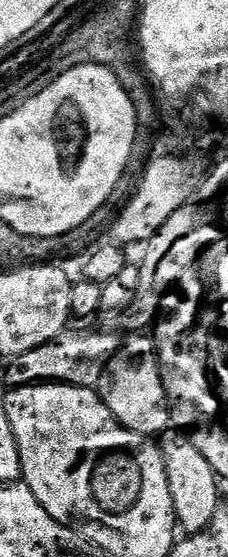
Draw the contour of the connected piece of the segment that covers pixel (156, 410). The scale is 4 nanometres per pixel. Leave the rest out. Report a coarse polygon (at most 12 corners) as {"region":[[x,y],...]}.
{"region":[[133,334],[101,376],[99,395],[127,430],[170,427],[157,342]]}

